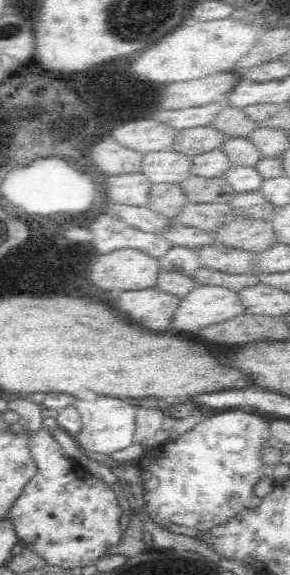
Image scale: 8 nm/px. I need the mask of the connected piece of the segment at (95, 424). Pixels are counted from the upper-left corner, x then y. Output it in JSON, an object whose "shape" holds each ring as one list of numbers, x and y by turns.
{"shape":[[95,398,95,400,77,400,73,402,79,418,81,419,82,429,75,440,83,452,95,452,95,454,113,454,119,450,125,450,134,444,136,429,135,408,131,404,125,404,119,398]]}

